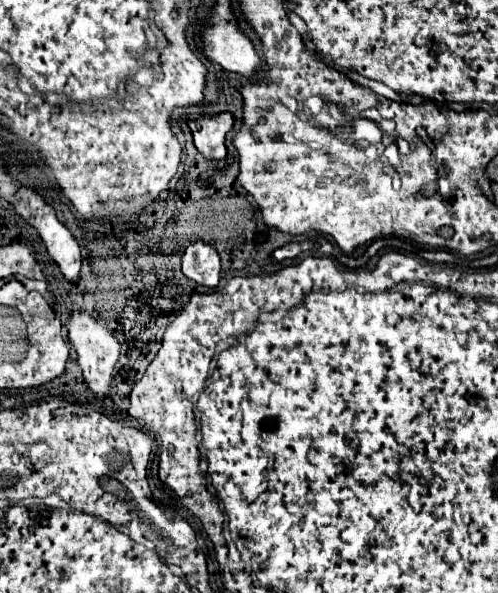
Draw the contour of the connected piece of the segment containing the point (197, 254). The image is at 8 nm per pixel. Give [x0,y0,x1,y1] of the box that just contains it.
[181,239,221,287]

